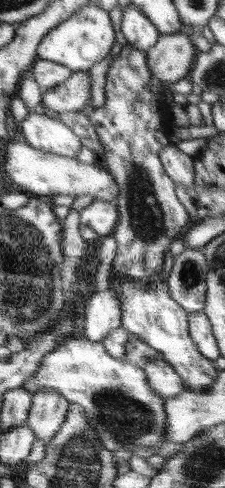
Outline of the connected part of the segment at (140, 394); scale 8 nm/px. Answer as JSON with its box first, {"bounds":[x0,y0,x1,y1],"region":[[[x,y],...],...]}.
{"bounds":[23,337,167,451],"region":[[[70,337],[47,353],[38,372],[28,378],[23,388],[31,394],[39,389],[59,391],[69,404],[77,403],[88,416],[88,425],[110,451],[133,451],[165,442],[167,415],[164,401],[148,383],[144,370],[134,364],[115,360],[101,342]]]}

